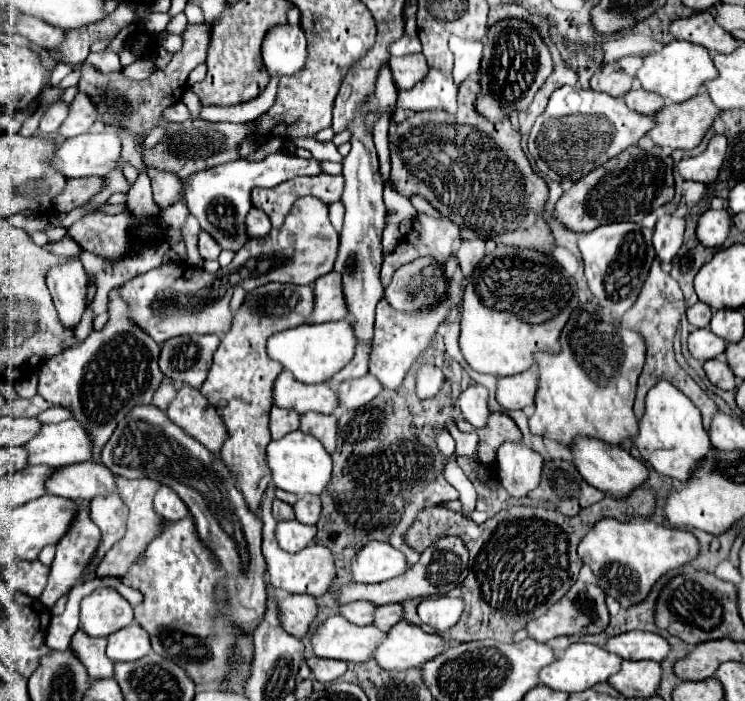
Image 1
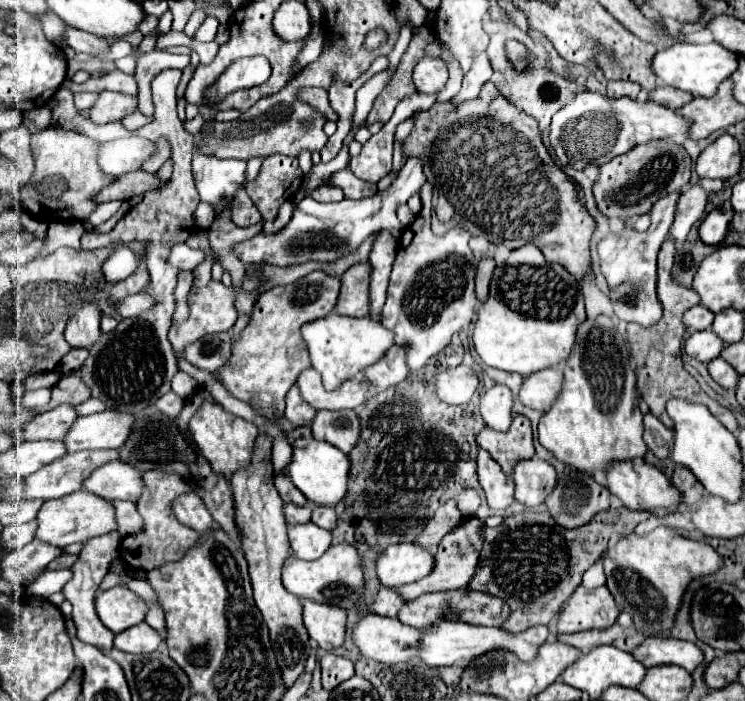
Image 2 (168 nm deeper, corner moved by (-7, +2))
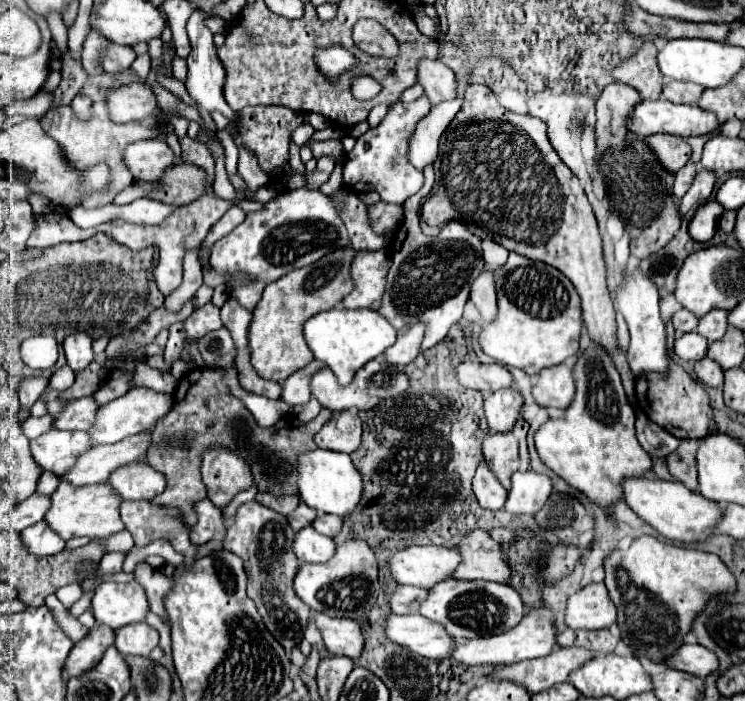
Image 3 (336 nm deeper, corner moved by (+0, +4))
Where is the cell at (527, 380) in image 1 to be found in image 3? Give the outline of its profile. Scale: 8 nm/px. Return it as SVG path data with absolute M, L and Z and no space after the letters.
M557 364L539 372L533 386L535 400L545 408L567 408L575 396L575 378L569 364Z

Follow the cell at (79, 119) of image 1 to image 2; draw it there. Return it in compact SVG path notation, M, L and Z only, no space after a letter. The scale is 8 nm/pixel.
M100 92L94 106L88 110L88 118L94 124L108 124L118 122L126 114L132 114L136 108L136 98L120 94L120 92Z

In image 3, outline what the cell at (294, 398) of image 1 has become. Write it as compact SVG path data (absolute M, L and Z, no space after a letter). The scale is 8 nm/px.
M375 358L375 360L367 362L365 366L361 366L349 386L339 386L335 374L329 368L319 370L313 376L313 380L311 380L311 392L313 392L313 396L321 402L323 408L329 408L331 412L341 412L341 410L349 410L349 408L373 410L375 406L379 406L381 400L397 398L407 388L409 388L409 378L407 378L405 370L397 368L397 366L389 364L389 362L385 362L383 358Z

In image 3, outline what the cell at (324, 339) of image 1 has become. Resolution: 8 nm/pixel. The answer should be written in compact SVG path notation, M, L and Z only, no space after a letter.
M331 308L315 314L305 324L307 346L311 348L317 360L325 362L325 366L337 374L341 386L347 386L363 364L381 356L395 342L395 336L397 330L381 314L377 314L377 310L367 310L367 308L359 310Z

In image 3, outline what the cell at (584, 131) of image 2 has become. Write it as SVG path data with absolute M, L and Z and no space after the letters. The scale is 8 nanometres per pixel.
M643 100L637 104L635 112L629 116L629 130L641 136L651 136L651 134L675 134L675 136L701 136L701 134L711 134L719 132L721 124L717 116L709 110L703 110L699 106L689 106L689 104L673 104L669 100Z

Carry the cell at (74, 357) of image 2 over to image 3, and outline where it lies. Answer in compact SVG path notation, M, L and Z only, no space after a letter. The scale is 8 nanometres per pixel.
M63 366L63 368L53 372L53 376L49 380L49 388L53 388L53 390L67 390L73 384L73 380L75 380L73 370L69 370L69 366Z

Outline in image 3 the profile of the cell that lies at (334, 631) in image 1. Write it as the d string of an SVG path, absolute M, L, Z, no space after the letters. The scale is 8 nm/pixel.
M421 614L387 618L387 638L425 656L425 658L449 658L457 642L445 632L439 622L431 622Z

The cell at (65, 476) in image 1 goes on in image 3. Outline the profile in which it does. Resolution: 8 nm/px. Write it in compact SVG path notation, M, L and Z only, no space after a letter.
M147 462L121 466L107 480L123 500L153 500L165 490L165 476Z

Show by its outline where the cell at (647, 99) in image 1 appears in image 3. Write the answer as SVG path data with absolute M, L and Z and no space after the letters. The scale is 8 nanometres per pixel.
M665 82L663 86L663 98L669 102L677 102L677 104L697 104L701 94L705 88L697 86L697 84L689 84L689 82Z

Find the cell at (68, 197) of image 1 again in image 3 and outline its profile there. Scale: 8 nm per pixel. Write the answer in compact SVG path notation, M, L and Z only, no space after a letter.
M185 162L175 164L173 168L167 170L165 178L159 180L161 190L149 194L149 198L175 206L191 204L205 194L205 184L207 184L205 178L207 174L199 166L185 164Z

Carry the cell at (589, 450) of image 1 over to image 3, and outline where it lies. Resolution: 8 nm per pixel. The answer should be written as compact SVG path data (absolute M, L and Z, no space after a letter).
M629 478L623 482L623 492L625 492L625 502L627 506L643 518L647 524L651 524L661 536L673 540L673 542L701 542L707 540L709 532L717 526L717 522L723 516L723 508L713 502L703 498L697 492L691 492L685 484L681 482L665 482L665 480L655 480L655 478Z

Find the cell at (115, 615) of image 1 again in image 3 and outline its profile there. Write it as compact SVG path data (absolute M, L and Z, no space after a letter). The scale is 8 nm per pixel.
M137 580L127 584L101 582L93 594L91 610L99 624L117 630L125 624L143 622L149 612L149 602Z

